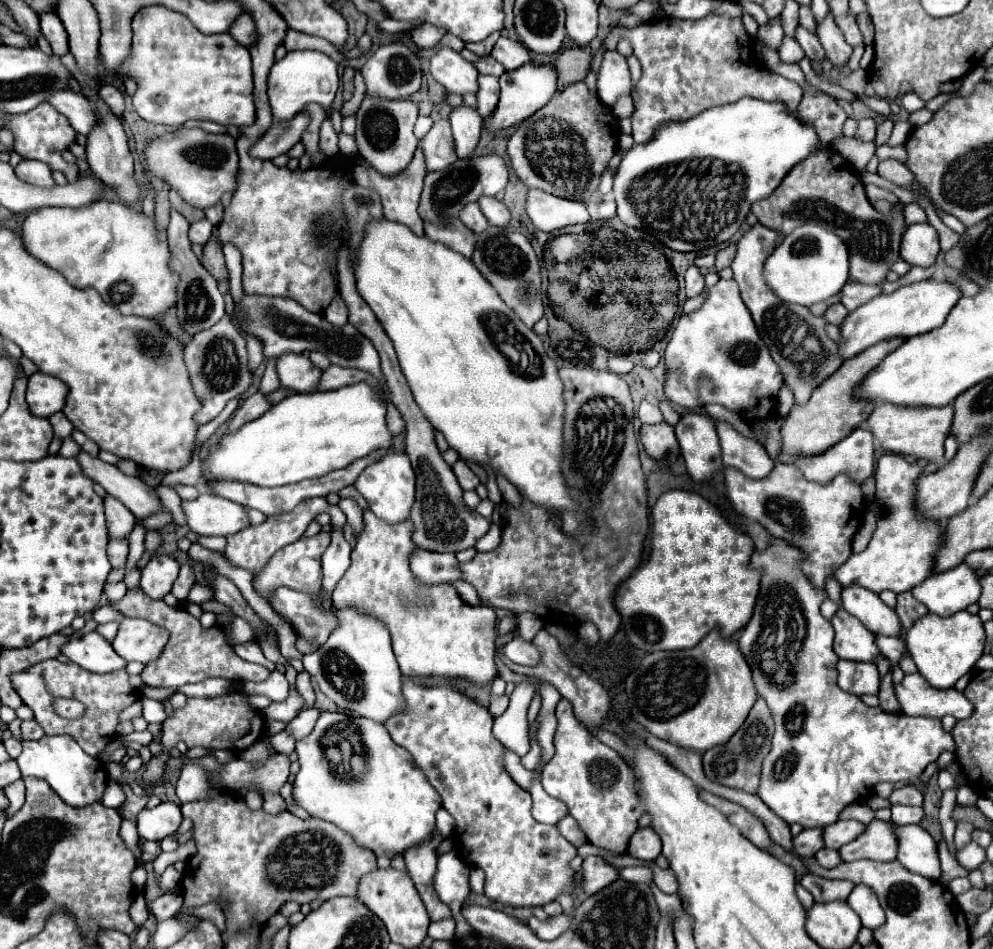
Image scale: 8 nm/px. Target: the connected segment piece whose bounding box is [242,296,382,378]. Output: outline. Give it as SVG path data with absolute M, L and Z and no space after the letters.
M244 296L242 300L250 324L248 332L262 340L266 356L282 356L286 352L302 354L302 352L322 352L328 356L330 364L346 366L346 368L360 368L372 372L376 378L382 378L380 372L380 358L374 350L372 342L362 336L350 322L344 326L330 324L322 314L314 314L300 306L290 298L276 298L276 296Z

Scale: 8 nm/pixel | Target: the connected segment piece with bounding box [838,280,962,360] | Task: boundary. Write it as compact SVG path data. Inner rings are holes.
M940 280L916 282L910 286L898 288L896 292L892 292L888 296L876 296L868 304L850 312L846 316L846 320L842 322L838 354L842 360L848 360L878 342L894 340L894 338L910 338L910 336L930 332L946 320L948 312L952 310L952 306L956 304L956 300L960 296L962 294L956 286L952 286L948 282L940 282Z

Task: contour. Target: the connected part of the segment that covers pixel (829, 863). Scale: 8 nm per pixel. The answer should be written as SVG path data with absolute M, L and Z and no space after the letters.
M822 848L822 850L818 850L818 852L816 852L816 860L818 860L818 864L824 866L824 868L834 868L834 866L840 864L840 856L838 856L838 852L832 850L832 848Z

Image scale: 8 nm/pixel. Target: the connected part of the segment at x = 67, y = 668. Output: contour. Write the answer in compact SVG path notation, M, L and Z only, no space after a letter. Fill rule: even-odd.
M44 660L20 674L12 674L12 684L20 694L22 702L32 708L36 722L44 728L48 736L52 734L68 734L72 736L80 748L90 754L98 756L116 736L118 716L124 708L136 702L136 690L130 684L130 676L126 670L116 670L112 674L94 676L92 672L80 668L74 662L62 664L58 660ZM58 698L74 698L84 704L84 716L76 720L68 720L54 710L54 700Z

